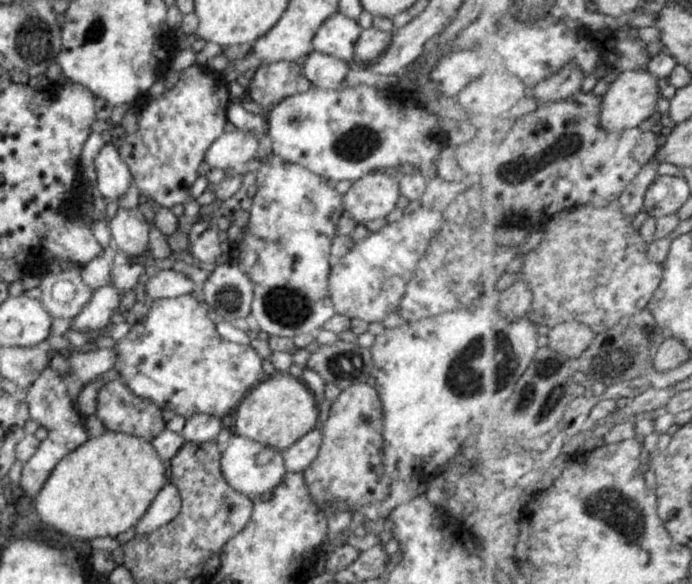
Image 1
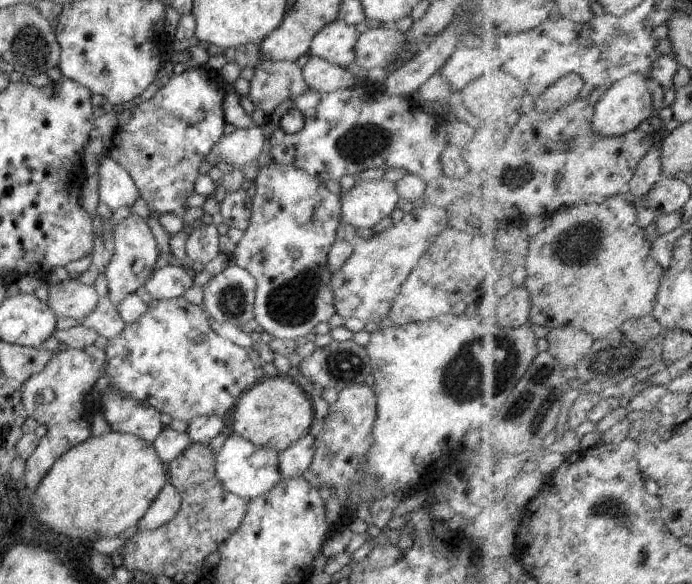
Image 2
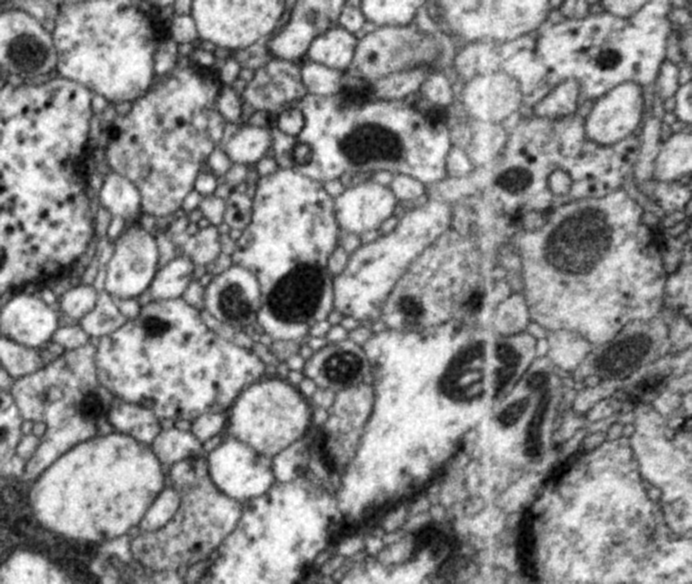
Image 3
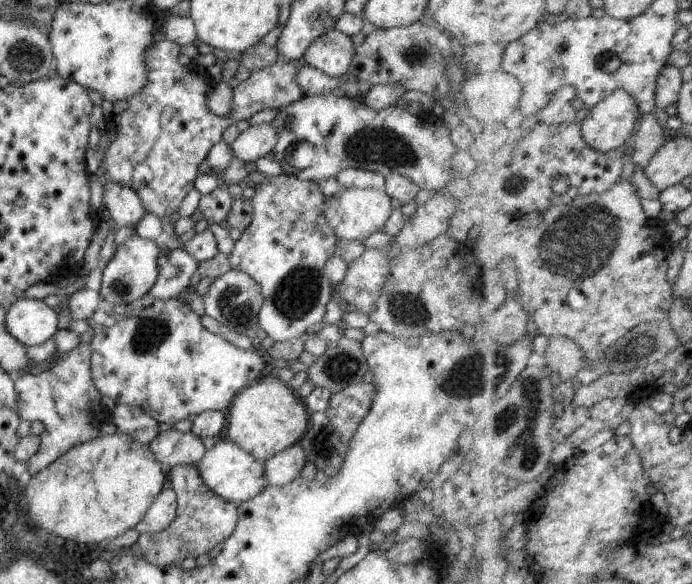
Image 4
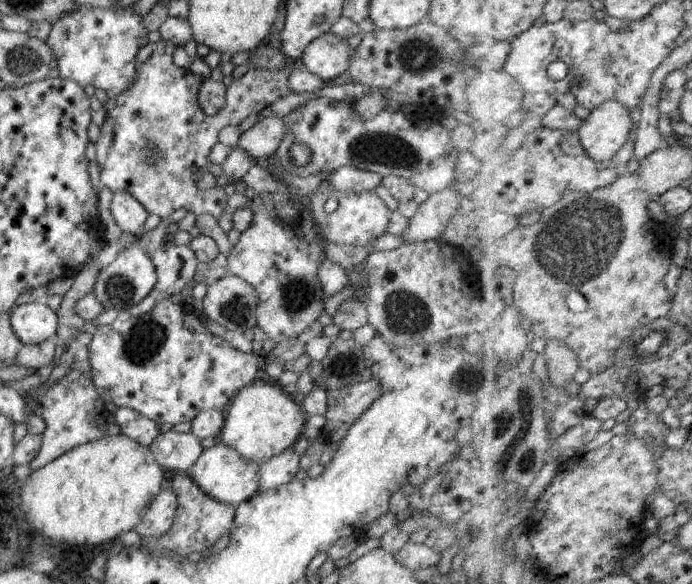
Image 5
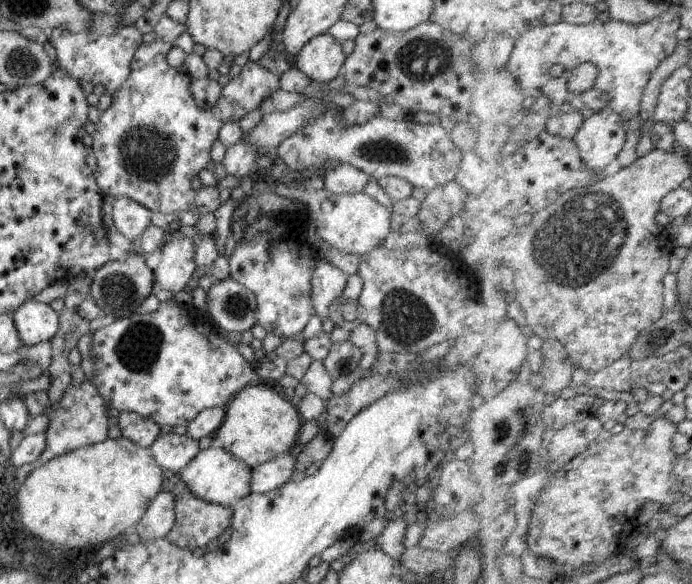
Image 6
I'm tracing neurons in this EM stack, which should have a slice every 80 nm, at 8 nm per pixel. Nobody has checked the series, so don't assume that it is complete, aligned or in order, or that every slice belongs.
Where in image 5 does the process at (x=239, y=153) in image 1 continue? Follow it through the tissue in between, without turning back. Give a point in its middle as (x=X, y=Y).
(x=263, y=139)

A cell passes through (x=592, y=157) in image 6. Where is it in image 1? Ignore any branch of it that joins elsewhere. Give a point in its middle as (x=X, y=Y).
(x=633, y=98)

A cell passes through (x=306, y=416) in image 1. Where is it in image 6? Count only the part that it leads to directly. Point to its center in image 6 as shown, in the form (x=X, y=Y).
(x=258, y=424)

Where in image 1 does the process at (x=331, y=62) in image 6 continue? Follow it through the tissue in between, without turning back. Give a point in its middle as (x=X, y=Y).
(x=336, y=37)

